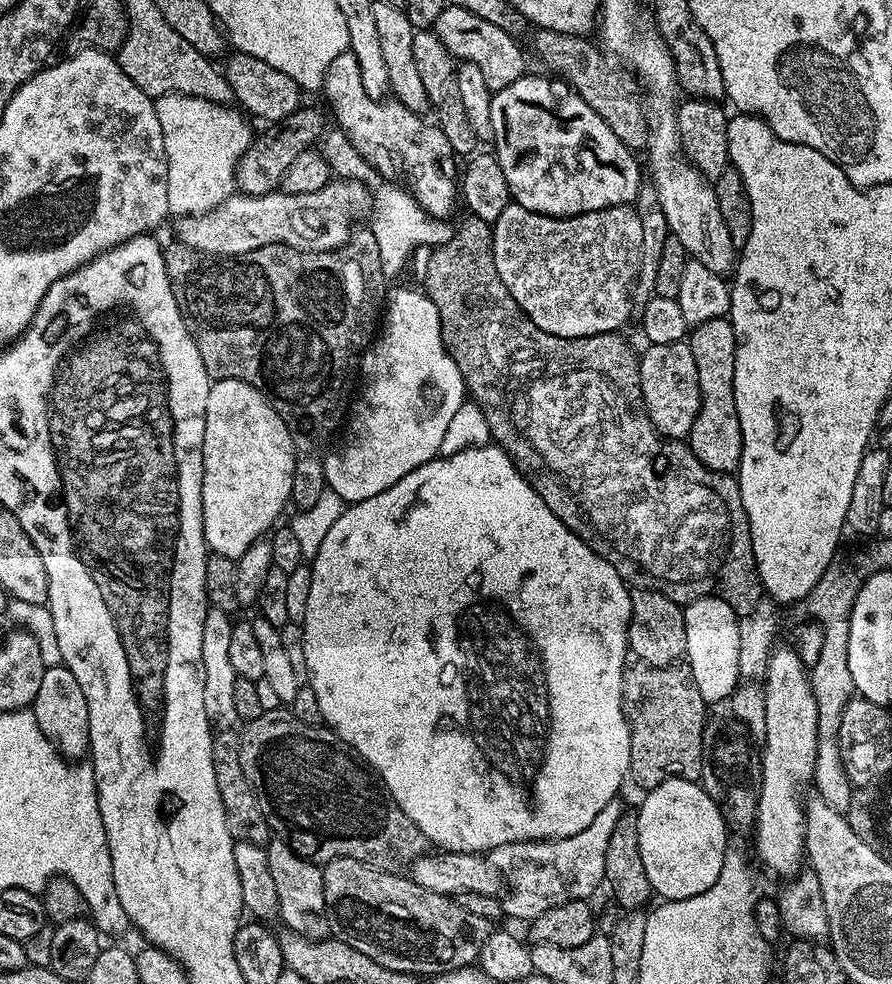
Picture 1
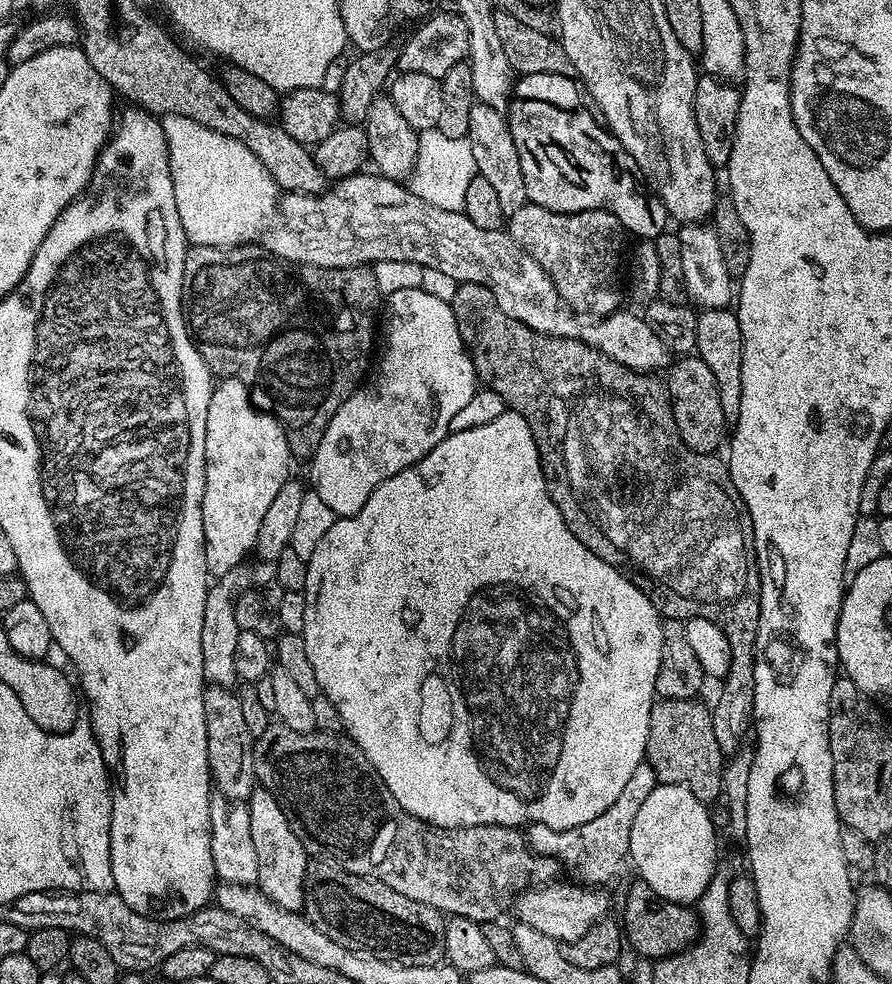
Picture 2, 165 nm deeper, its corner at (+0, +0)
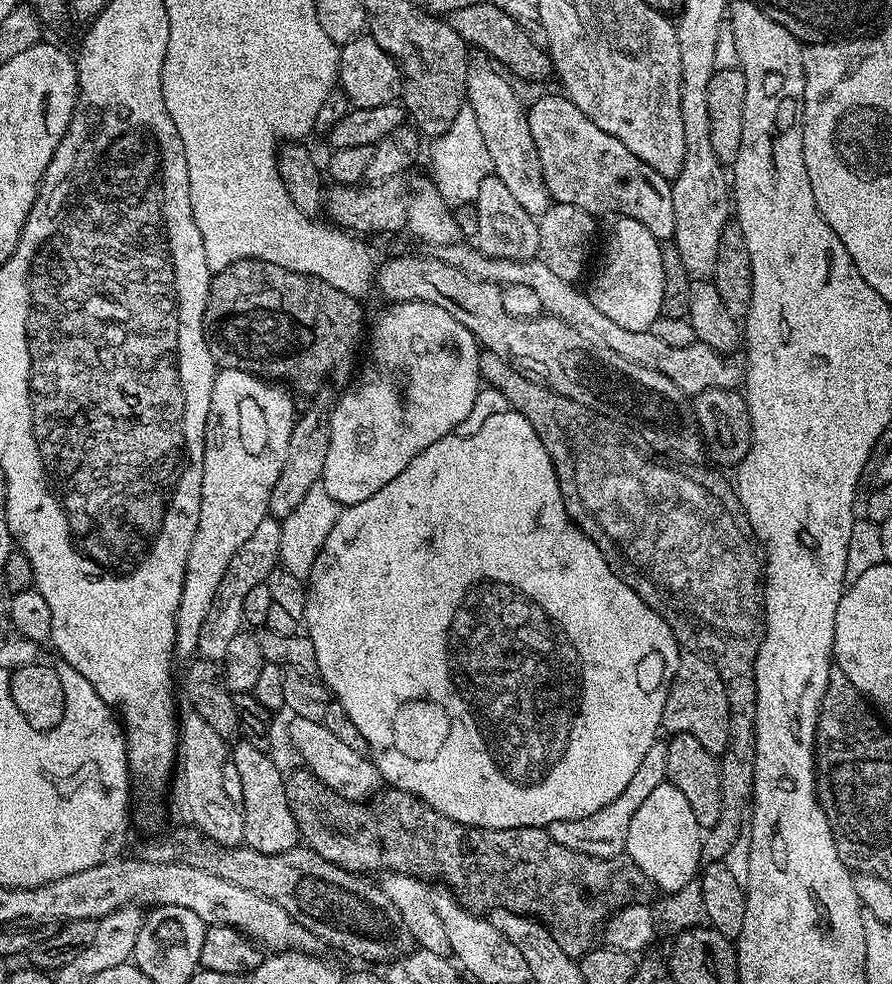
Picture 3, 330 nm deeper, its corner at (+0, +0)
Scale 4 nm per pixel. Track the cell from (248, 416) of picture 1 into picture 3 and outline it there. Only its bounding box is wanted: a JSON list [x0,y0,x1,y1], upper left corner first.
[174,368,298,662]

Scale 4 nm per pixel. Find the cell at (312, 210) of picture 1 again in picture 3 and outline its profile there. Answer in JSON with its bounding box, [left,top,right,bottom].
[439,242,742,398]

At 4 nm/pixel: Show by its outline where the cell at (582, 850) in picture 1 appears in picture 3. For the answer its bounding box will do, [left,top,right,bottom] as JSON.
[546,742,668,860]

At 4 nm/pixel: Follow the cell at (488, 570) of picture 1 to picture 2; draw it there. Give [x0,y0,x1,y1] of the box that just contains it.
[303,410,664,830]

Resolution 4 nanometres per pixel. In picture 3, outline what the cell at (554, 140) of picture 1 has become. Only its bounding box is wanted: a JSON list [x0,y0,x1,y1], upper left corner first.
[526,95,676,240]

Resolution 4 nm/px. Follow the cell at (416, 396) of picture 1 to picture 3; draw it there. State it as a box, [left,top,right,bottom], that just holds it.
[322,300,482,506]

